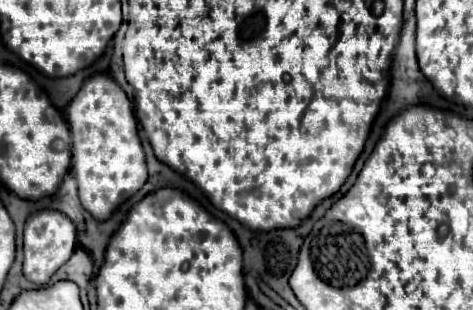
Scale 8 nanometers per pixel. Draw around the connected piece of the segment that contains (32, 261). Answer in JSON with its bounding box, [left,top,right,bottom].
[23,210,76,286]

